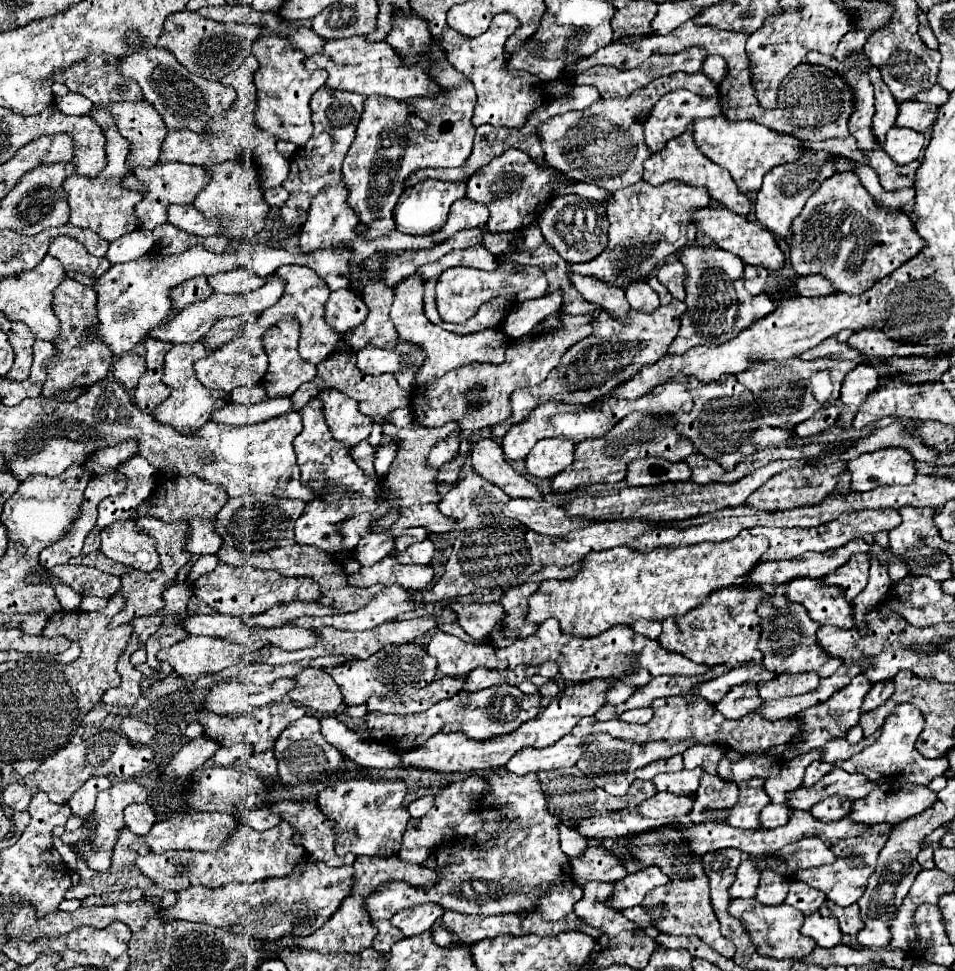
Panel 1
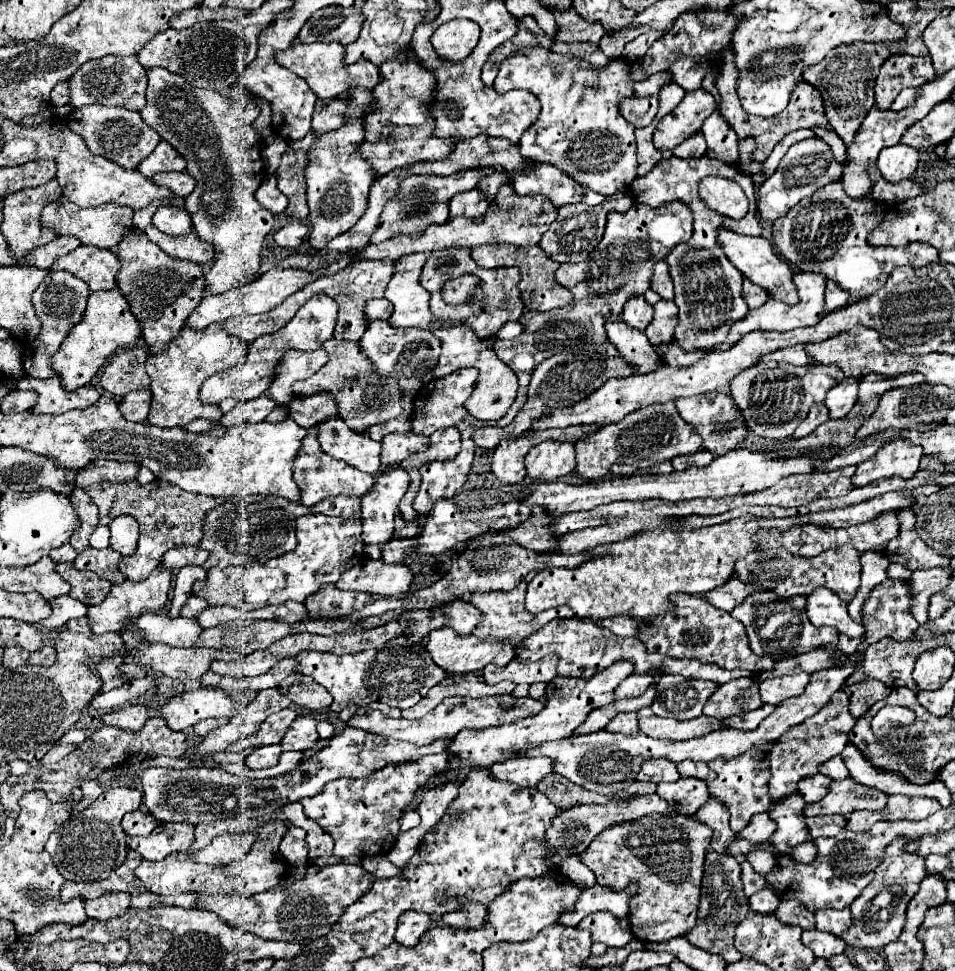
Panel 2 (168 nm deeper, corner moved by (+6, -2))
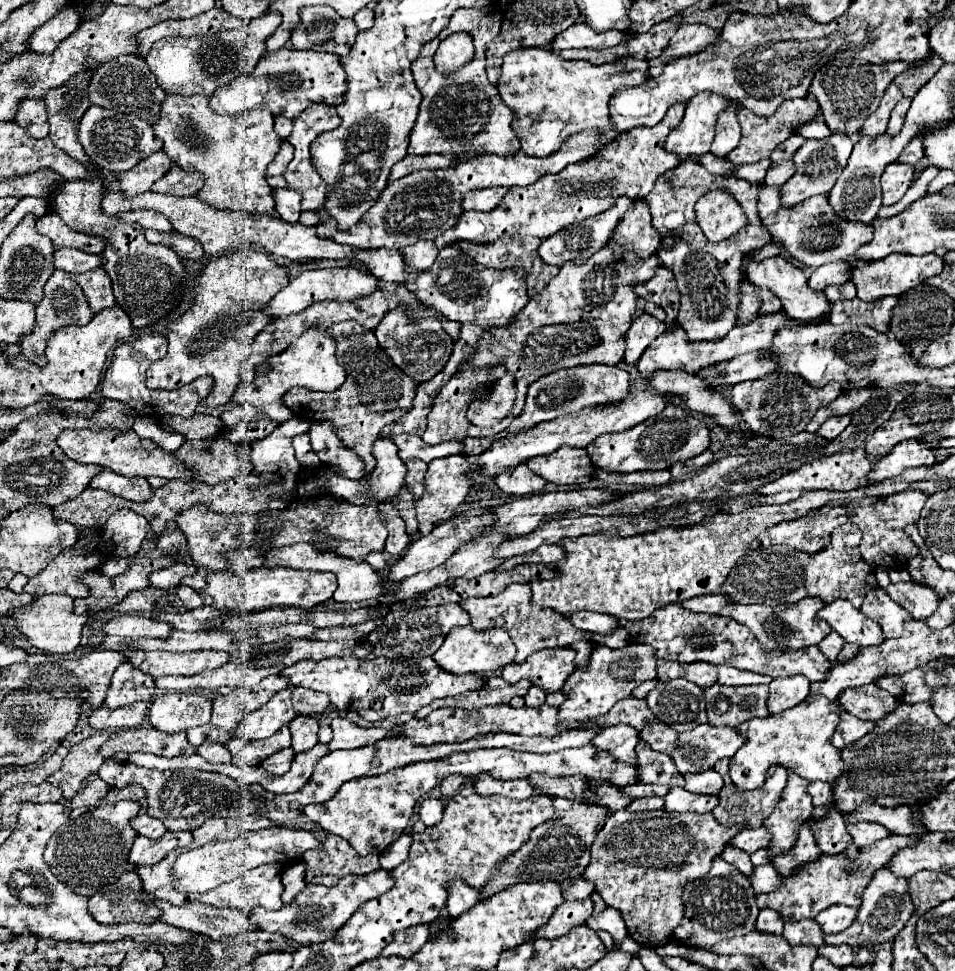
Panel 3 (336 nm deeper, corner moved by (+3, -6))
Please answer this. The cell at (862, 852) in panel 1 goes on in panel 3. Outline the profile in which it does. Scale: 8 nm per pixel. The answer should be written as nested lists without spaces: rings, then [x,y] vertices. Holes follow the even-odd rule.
[[[890,834],[888,838],[878,840],[866,848],[858,848],[856,844],[850,844],[840,854],[820,854],[818,860],[802,864],[790,876],[782,876],[782,884],[778,890],[774,890],[770,894],[758,894],[756,896],[758,908],[776,910],[784,922],[816,918],[822,910],[826,910],[828,906],[834,906],[834,904],[858,908],[858,904],[862,904],[862,892],[864,892],[866,884],[870,884],[870,880],[874,878],[874,872],[888,866],[888,862],[896,856],[896,852],[900,848],[914,846],[924,836],[926,834],[912,834],[912,836]]]

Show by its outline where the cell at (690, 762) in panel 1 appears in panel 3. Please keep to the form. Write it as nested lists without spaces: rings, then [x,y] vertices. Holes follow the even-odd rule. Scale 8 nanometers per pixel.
[[[704,770],[696,774],[684,774],[686,780],[686,790],[698,792],[698,794],[718,794],[720,788],[724,786],[722,776],[716,770]]]

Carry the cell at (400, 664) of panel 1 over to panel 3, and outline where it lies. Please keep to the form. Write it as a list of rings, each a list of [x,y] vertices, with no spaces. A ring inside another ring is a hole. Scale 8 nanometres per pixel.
[[[326,658],[320,662],[300,660],[290,668],[282,670],[292,686],[302,686],[318,692],[326,692],[336,710],[354,710],[370,722],[378,722],[386,716],[396,716],[402,712],[416,712],[422,706],[446,696],[456,696],[466,690],[478,690],[482,686],[482,676],[458,676],[452,672],[442,672],[432,658],[374,658],[374,660],[354,660],[354,658]]]

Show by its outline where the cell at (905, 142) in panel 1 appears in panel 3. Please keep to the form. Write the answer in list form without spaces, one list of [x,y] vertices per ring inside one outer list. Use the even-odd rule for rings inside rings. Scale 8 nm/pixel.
[[[892,162],[882,174],[882,204],[896,204],[914,180],[916,168],[912,164]]]

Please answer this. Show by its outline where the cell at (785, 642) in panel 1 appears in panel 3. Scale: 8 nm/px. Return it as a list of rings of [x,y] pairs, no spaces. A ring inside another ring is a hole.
[[[804,598],[796,604],[778,604],[774,608],[762,604],[730,604],[730,608],[724,608],[720,614],[748,626],[762,648],[770,652],[794,652],[800,648],[820,644],[820,640],[824,640],[832,632],[832,628],[826,622],[816,620],[814,616],[818,608],[822,608],[822,604],[824,602],[818,598]]]

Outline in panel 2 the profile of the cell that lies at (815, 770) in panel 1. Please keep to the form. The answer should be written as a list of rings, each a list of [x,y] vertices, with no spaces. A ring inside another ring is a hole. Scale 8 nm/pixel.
[[[815,774],[813,778],[805,778],[799,782],[799,794],[803,794],[807,804],[813,804],[813,802],[823,800],[829,784],[831,784],[831,778],[823,776],[823,774]]]

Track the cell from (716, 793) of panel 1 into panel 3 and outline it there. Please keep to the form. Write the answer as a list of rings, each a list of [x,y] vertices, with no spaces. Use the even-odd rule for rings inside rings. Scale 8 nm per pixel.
[[[730,842],[724,846],[724,852],[722,852],[722,858],[726,860],[726,862],[730,862],[730,864],[734,864],[744,876],[750,876],[750,872],[752,872],[752,864],[750,864],[750,858],[748,858],[748,854],[746,852],[742,852],[742,850],[738,850],[736,846],[732,846]]]

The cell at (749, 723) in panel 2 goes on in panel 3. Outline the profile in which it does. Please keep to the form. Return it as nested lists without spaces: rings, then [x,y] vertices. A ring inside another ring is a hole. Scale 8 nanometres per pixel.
[[[700,724],[698,728],[680,734],[678,750],[672,760],[680,774],[710,770],[720,758],[732,758],[742,748],[744,736],[734,726]]]

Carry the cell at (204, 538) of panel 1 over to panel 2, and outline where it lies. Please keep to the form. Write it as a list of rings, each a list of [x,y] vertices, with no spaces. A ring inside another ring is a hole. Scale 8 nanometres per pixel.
[[[183,546],[183,548],[171,548],[171,552],[165,552],[161,558],[159,568],[165,570],[179,570],[183,566],[201,566],[207,560],[207,552],[197,546]]]

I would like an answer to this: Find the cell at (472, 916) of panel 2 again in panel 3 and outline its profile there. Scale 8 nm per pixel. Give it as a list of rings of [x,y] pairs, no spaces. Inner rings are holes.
[[[456,880],[450,886],[450,898],[446,904],[450,918],[458,918],[460,914],[468,912],[474,904],[478,904],[478,892],[470,890],[470,886],[462,884],[462,880]]]

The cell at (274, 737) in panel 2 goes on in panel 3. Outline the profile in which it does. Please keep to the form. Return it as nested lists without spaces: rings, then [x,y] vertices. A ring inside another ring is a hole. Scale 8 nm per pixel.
[[[282,726],[274,736],[266,738],[266,740],[238,740],[238,738],[230,738],[226,742],[226,748],[232,754],[232,764],[236,766],[258,766],[266,756],[288,748],[290,746],[290,728]]]

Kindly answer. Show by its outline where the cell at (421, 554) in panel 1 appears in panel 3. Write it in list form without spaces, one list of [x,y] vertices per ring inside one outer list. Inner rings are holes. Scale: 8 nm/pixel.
[[[386,502],[386,504],[380,504],[378,508],[380,508],[380,514],[388,528],[388,540],[386,540],[384,550],[390,556],[402,556],[406,552],[406,548],[410,546],[410,536],[406,534],[404,520],[400,518],[400,514],[396,510],[396,502]]]

